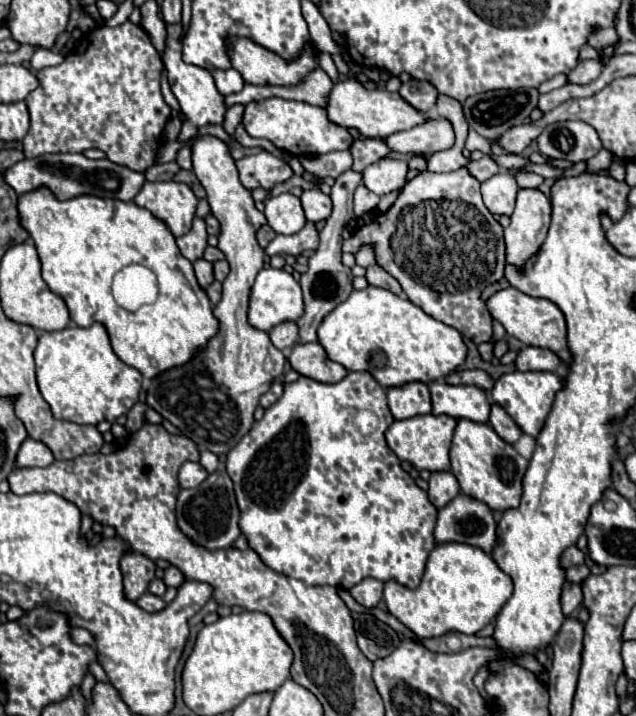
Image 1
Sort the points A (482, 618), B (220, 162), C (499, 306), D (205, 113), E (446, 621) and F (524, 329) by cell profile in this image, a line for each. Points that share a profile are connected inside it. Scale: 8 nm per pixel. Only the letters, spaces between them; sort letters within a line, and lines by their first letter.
A E
B
C F
D

